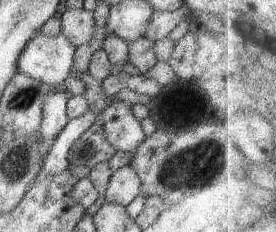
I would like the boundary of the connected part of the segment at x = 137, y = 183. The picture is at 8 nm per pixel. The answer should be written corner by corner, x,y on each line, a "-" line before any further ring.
128,164
113,171
106,189
105,203
126,206
141,195
142,182
134,168

